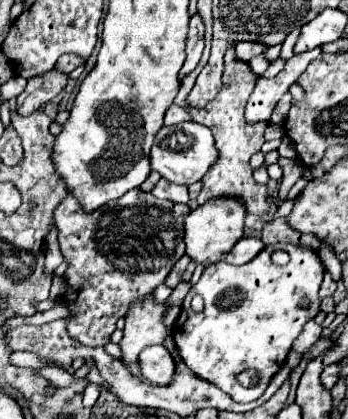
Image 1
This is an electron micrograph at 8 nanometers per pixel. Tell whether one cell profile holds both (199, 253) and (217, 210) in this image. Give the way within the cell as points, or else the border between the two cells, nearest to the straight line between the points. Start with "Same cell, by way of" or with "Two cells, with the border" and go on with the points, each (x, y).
Same cell, by way of (202, 226)

